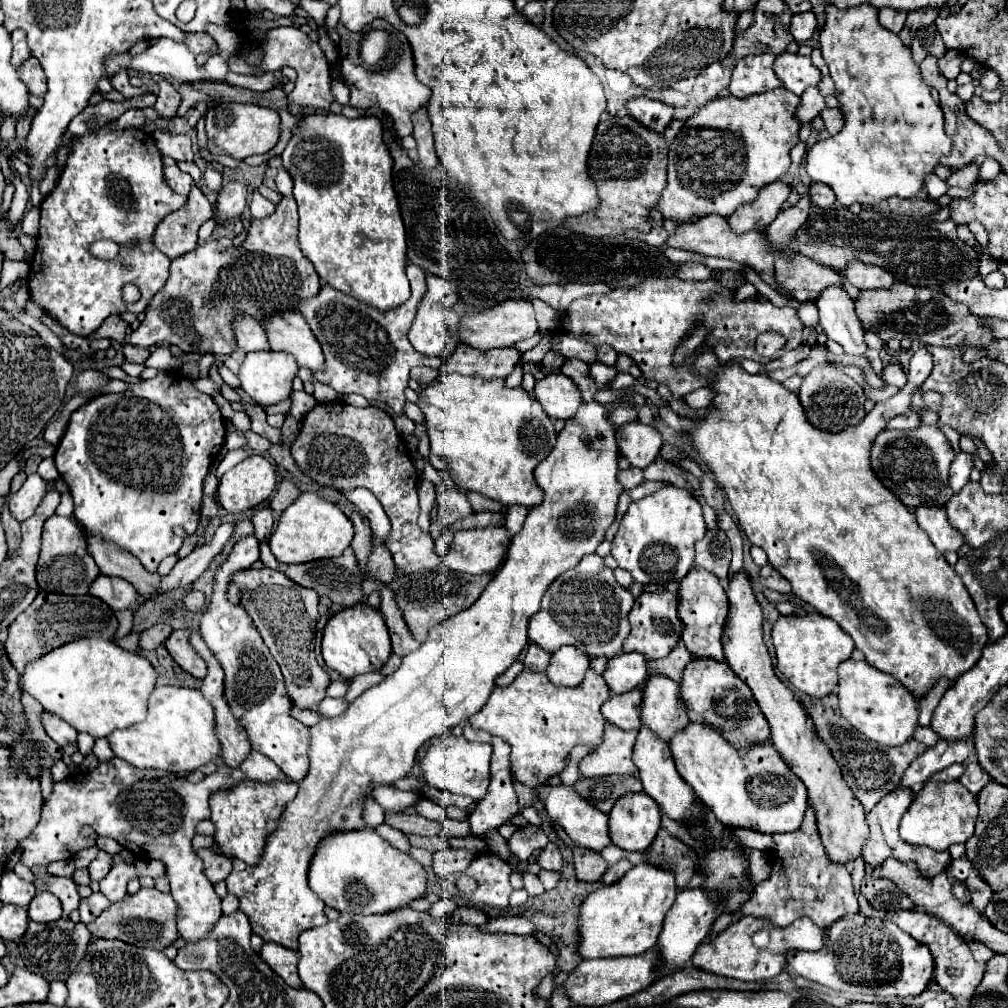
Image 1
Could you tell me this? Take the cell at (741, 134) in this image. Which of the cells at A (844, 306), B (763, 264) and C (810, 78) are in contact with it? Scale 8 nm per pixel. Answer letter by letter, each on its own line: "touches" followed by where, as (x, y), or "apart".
A: apart
B: touches (702, 216)
C: touches (791, 91)

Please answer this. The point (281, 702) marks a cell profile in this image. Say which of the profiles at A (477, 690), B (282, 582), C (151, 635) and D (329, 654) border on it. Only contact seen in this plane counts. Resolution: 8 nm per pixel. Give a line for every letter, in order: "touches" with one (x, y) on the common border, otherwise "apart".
A: touches (308, 755)
B: touches (269, 650)
C: apart
D: apart

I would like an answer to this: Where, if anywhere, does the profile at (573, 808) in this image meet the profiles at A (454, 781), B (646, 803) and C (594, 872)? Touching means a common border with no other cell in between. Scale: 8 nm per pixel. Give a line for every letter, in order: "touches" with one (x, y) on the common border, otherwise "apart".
A: apart
B: touches (608, 829)
C: touches (588, 847)

